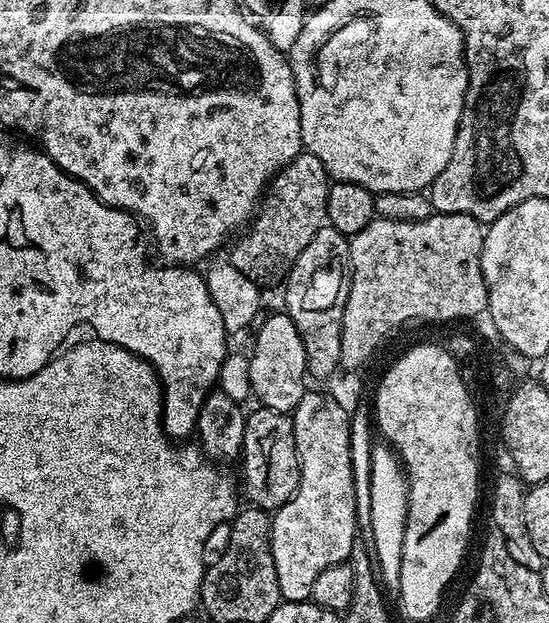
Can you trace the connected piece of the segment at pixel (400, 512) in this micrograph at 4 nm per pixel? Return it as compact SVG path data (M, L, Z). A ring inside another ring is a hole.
M387 442L373 443L370 450L370 523L374 529L376 555L382 566L379 583L389 597L400 595L402 586L402 542L408 517L408 477L400 457ZM392 595L392 596L391 596Z

